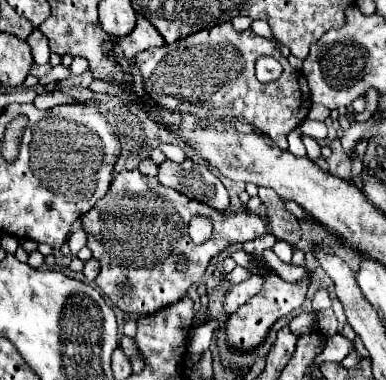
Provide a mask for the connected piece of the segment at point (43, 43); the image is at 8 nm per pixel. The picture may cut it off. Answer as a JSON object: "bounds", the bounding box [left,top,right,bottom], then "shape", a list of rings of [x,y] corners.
{"bounds":[27,27,49,65],"shape":[[[35,27],[35,31],[27,37],[27,43],[31,45],[31,53],[37,65],[45,65],[49,61],[49,43],[47,37],[43,37],[43,33]]]}

